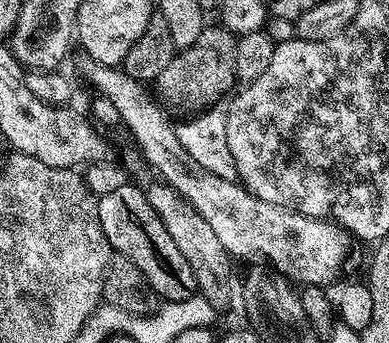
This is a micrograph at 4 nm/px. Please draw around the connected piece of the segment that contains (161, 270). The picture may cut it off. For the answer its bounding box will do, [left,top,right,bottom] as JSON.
[98,181,198,303]

